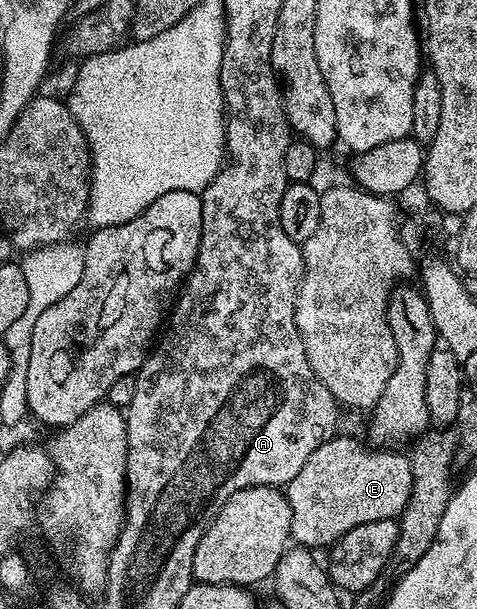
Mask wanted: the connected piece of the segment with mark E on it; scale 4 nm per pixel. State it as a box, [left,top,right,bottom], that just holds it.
[286,434,414,550]

